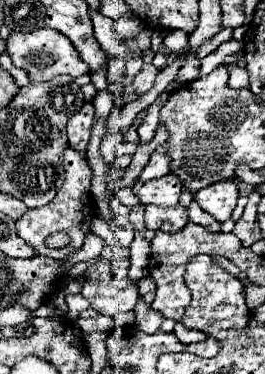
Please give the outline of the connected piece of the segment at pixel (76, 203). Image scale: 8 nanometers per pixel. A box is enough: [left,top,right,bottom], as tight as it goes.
[16,148,96,260]

